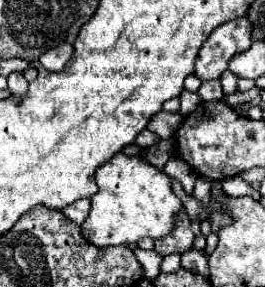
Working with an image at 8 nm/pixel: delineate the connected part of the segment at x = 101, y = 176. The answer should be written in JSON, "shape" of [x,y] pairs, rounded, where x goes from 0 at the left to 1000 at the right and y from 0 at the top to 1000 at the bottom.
{"shape":[[[442,537],[358,599],[374,669],[343,683],[343,732],[306,780],[306,815],[358,857],[517,850],[562,822],[577,836],[653,801],[653,753],[683,725],[683,697],[653,676],[638,613],[525,544]]]}

